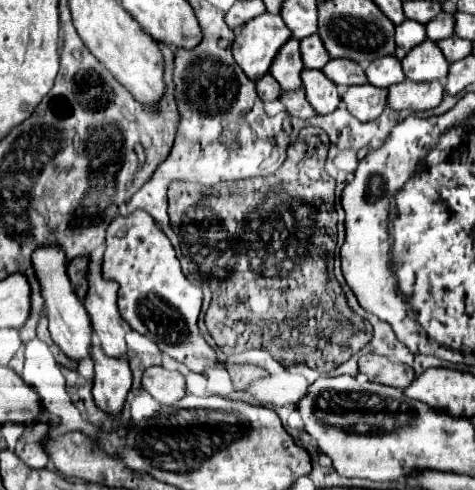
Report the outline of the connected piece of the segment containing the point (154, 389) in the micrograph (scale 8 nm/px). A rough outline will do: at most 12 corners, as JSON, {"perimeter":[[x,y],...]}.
{"perimeter":[[156,365],[144,371],[142,389],[160,405],[186,395],[180,371]]}

